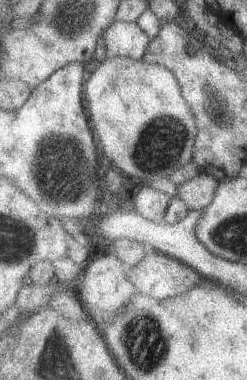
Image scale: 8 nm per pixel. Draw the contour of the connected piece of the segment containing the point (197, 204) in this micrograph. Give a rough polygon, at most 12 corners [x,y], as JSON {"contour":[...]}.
{"contour":[[204,173],[178,186],[192,210],[214,202],[221,182]]}

